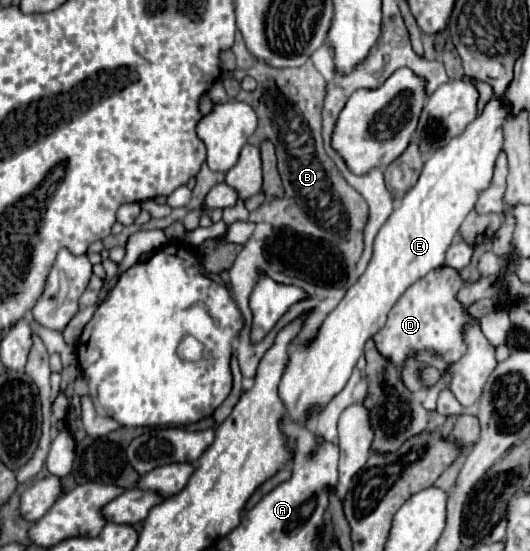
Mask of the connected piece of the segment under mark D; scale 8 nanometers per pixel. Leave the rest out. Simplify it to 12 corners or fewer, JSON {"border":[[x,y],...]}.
{"border":[[442,265],[416,281],[372,339],[400,371],[426,351],[446,365],[464,355],[476,323]]}

